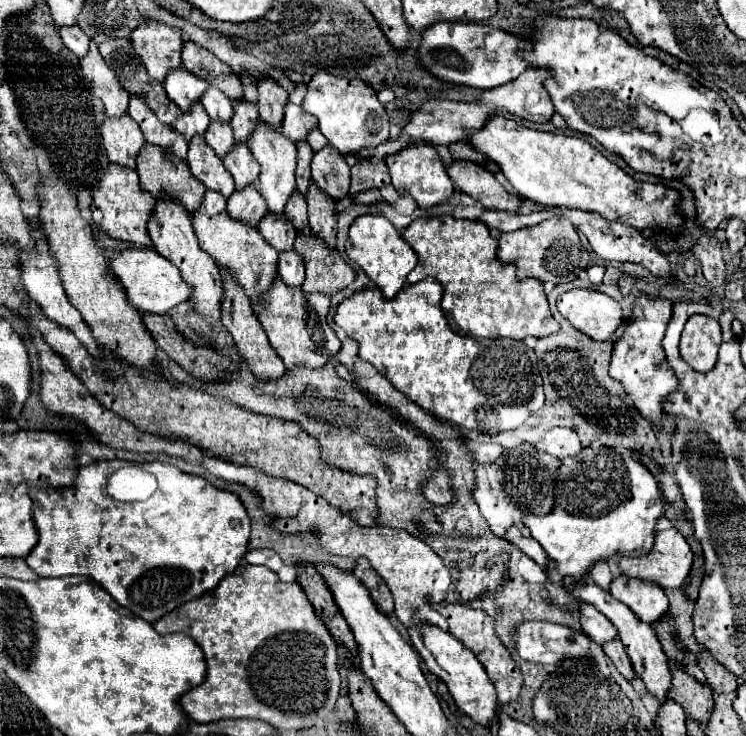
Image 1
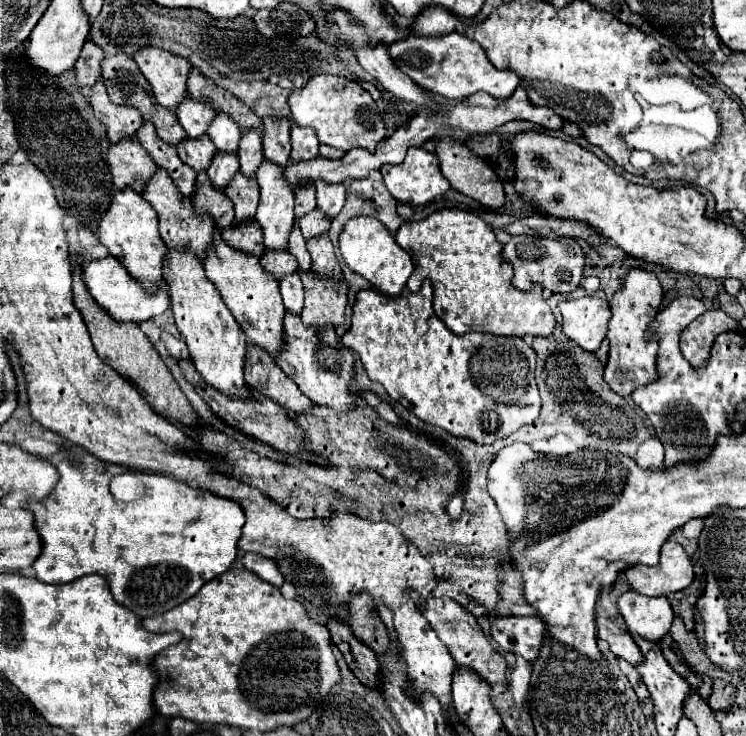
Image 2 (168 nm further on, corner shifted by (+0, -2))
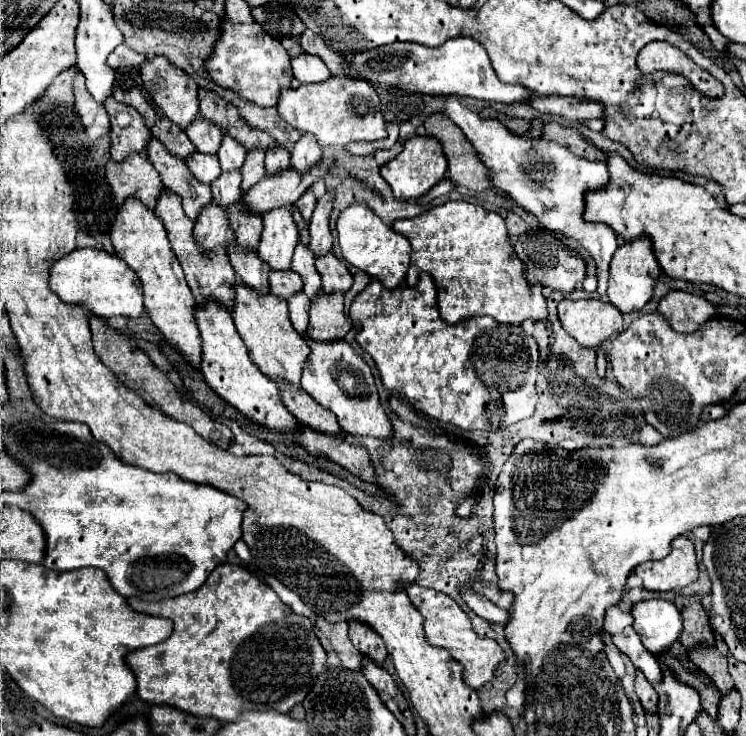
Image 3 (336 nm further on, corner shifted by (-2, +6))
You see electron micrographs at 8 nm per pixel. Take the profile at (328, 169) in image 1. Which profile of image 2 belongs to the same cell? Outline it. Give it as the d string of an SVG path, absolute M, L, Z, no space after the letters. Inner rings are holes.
M320 181L320 185L316 187L316 199L318 199L318 207L328 215L328 219L334 219L340 209L344 207L346 201L346 187L342 185L324 185Z

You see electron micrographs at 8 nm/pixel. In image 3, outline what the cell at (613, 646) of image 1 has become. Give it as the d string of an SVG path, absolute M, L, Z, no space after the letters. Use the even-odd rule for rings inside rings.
M640 671L636 673L636 695L638 695L646 713L656 713L658 711L658 695Z

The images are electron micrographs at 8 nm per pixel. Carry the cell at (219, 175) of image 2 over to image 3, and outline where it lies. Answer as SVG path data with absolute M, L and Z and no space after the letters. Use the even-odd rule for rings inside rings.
M230 171L230 173L222 173L218 181L212 183L212 195L214 195L214 201L220 205L220 207L228 207L232 203L236 203L240 197L242 197L242 189L240 189L240 173L238 171Z

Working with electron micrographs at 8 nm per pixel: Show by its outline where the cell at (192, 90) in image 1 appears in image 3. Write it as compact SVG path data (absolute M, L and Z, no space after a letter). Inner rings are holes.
M198 117L186 129L186 135L190 137L190 141L196 145L196 149L200 153L212 153L214 155L218 151L218 145L222 143L222 131L212 121L206 121L202 117Z

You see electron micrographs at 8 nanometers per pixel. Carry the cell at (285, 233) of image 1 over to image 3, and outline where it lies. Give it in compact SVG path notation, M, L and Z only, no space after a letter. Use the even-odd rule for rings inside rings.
M292 269L288 271L270 271L270 293L288 301L294 293L302 291L302 279Z

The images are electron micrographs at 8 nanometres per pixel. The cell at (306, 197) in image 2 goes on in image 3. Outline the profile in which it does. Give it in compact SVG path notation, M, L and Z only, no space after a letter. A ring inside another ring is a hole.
M308 189L296 203L294 203L294 207L302 213L302 217L304 217L304 221L308 223L308 219L312 217L312 211L314 211L314 207L316 207L316 197L314 197L314 191L312 189Z

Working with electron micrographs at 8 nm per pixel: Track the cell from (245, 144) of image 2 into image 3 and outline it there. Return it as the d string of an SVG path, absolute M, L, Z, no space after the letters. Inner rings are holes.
M248 151L244 167L242 167L242 191L256 185L266 175L264 169L264 153L262 151Z

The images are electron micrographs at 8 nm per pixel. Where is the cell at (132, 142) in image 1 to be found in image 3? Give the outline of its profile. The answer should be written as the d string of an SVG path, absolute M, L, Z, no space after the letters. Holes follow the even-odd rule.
M144 155L128 157L124 163L110 161L106 167L106 179L118 207L122 207L128 197L134 197L154 211L158 197L164 191L160 175Z

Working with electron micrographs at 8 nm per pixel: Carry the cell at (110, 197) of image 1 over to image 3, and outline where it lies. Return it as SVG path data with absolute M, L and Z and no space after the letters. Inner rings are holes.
M128 199L116 215L116 221L110 231L110 239L116 249L116 255L128 263L128 267L138 275L142 283L146 315L160 329L160 333L178 347L184 361L194 369L200 369L202 341L194 317L196 301L190 293L190 287L184 281L182 267L174 257L162 221L156 217L154 211L146 209L138 199Z

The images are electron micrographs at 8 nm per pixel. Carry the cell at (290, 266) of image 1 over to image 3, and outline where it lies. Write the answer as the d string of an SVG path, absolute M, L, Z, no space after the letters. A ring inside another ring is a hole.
M298 293L294 295L290 301L288 301L288 309L290 309L290 321L294 325L294 329L304 335L306 333L306 327L308 327L308 309L310 309L310 301L306 299L304 293Z

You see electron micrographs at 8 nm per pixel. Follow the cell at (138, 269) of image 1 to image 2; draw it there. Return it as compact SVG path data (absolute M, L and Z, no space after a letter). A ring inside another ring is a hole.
M108 255L106 259L100 259L100 261L82 263L82 269L84 269L84 281L86 281L90 295L116 321L142 323L142 321L162 315L164 311L170 309L168 293L152 293L152 297L148 297L148 293L144 293L144 289L140 289L140 281L132 281L132 277L128 277L128 269L124 269L124 265L120 265L120 261L116 261L116 257L112 257L112 255Z

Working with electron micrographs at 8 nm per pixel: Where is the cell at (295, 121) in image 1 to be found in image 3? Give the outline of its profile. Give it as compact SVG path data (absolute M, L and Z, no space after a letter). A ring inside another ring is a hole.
M306 133L292 149L292 167L298 173L306 173L306 169L314 167L322 159L322 149L314 141L314 135Z

